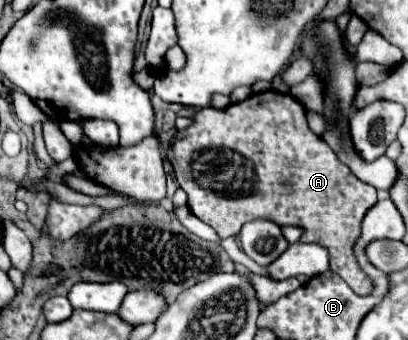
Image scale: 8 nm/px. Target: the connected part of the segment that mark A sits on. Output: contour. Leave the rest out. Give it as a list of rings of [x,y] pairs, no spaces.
[[[270,89],[264,93],[252,93],[248,99],[228,105],[224,111],[200,109],[188,129],[176,131],[172,151],[176,181],[188,195],[190,211],[200,221],[214,227],[220,239],[238,235],[240,227],[252,219],[268,219],[278,225],[302,227],[304,233],[300,241],[328,247],[330,269],[338,273],[358,295],[372,293],[372,279],[360,269],[360,265],[356,265],[354,245],[360,237],[364,215],[376,203],[376,189],[356,179],[352,171],[338,161],[336,153],[324,143],[324,139],[310,131],[306,109],[292,95],[282,95],[280,91]]]

